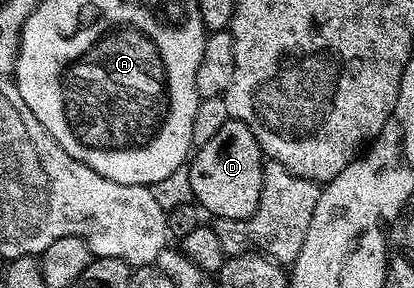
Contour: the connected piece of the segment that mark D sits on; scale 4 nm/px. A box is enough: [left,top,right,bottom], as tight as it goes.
[187,119,264,220]

